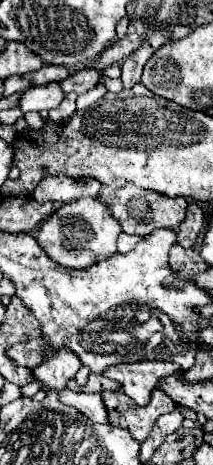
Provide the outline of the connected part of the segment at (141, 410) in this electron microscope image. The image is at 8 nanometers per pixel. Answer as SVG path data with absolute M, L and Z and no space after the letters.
M161 390L153 392L153 398L147 406L137 406L123 392L103 392L101 396L107 406L111 424L129 430L133 438L137 438L137 442L143 442L147 438L161 414L169 414L169 410L175 410L175 402Z

